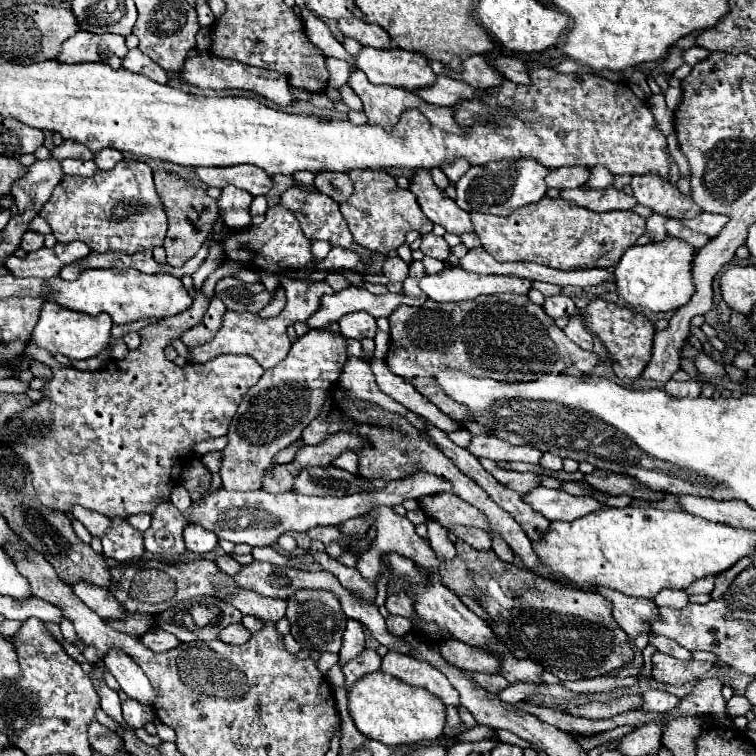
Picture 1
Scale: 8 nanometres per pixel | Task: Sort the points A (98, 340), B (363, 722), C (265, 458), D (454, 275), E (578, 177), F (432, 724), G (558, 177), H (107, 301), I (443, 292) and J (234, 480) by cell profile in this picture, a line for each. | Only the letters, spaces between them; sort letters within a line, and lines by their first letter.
A
B F
C J
D I
E G
H

